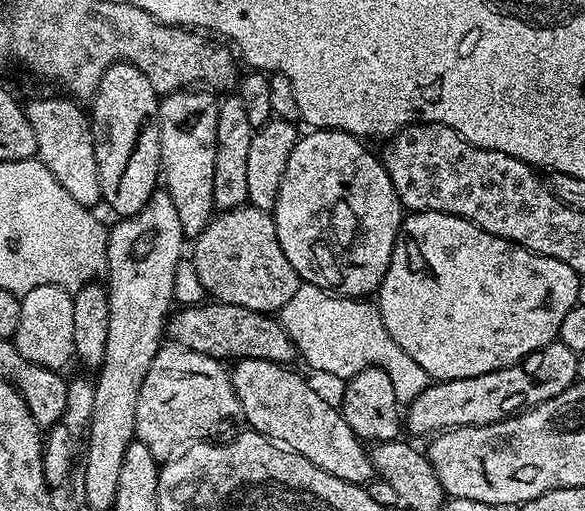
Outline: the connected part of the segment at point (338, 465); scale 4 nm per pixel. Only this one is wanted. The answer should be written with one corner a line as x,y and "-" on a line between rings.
239,360
233,365
230,372
230,381
234,384
234,393
242,407
241,419
247,420
249,427
258,432
261,436
267,436
268,439
283,448
289,448
290,451
308,458
312,466
320,466
328,474
340,478
344,482
361,484
363,486
375,479
376,473
367,445
358,439
358,435
344,422
341,411
334,408
301,376
298,372
293,372
293,367
285,364
273,364
267,360

